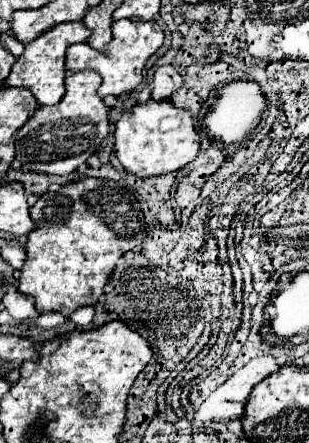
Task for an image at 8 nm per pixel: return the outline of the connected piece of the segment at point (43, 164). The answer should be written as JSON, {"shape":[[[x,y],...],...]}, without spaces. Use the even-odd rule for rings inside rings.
{"shape":[[[76,71],[66,77],[66,95],[58,105],[38,107],[32,119],[16,133],[16,159],[24,171],[70,175],[90,155],[96,153],[102,139],[108,135],[108,107],[98,97],[100,75],[96,71]]]}

